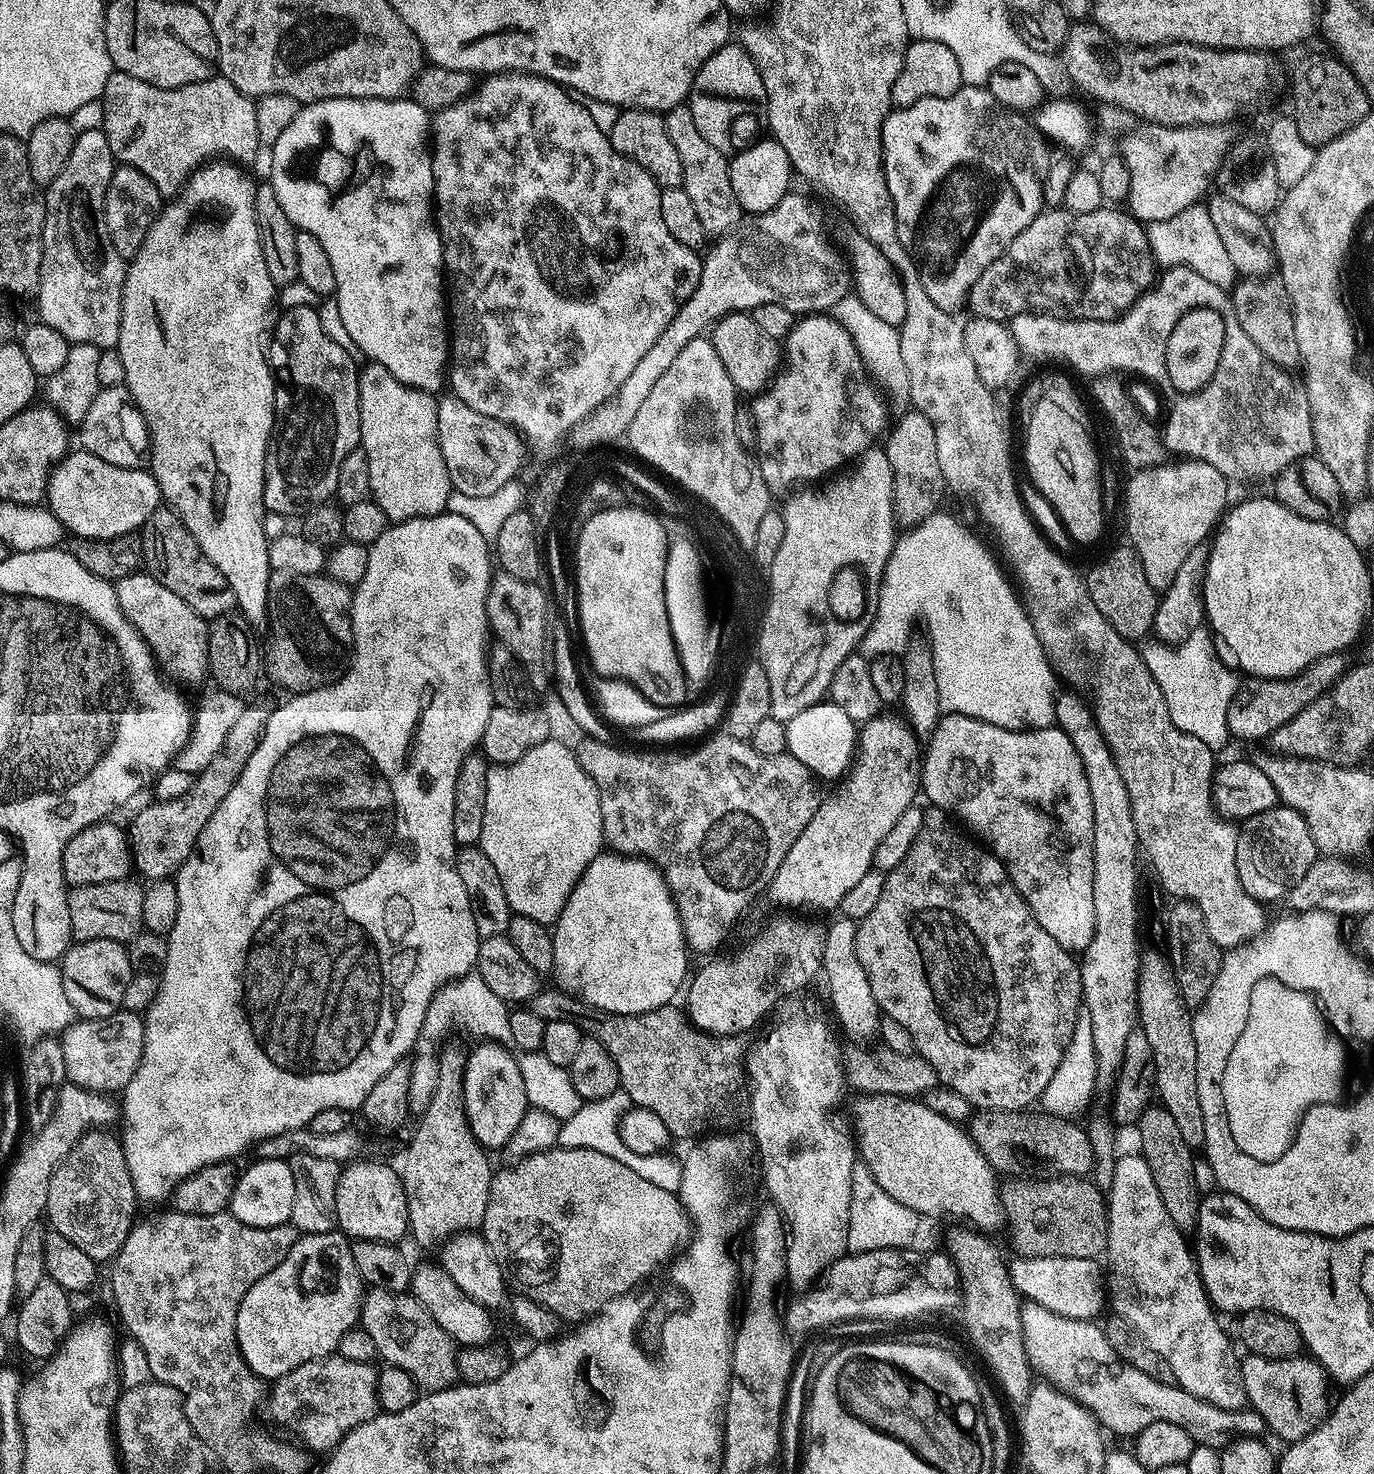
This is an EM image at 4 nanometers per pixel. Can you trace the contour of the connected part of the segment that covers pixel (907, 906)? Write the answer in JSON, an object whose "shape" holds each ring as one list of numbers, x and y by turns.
{"shape":[[932,815,927,817,923,831,910,848,910,854,902,858,895,870,885,875,882,894,878,897,874,910,870,910,870,914,866,914,866,918,857,923,856,957,858,962,862,962,862,970,866,970,866,978,870,978,870,990,874,990,874,998,881,1013,887,1019,889,1016,894,1023,901,1024,916,1039,915,1051,934,1068,943,1087,958,1090,958,1094,962,1094,962,1098,966,1098,966,1102,970,1102,976,1110,1023,1113,1031,1104,1035,1105,1039,1101,1050,1078,1054,1078,1054,1070,1058,1070,1058,1062,1062,1062,1066,1046,1070,1046,1084,994,1080,981,1080,965,1073,953,1058,946,1058,942,1054,942,1054,938,1050,938,1050,934,1046,934,1042,926,1038,926,1038,918,1034,918,1030,906,1022,898,1022,894,1018,894,1014,882,1008,877,1004,861,999,860,975,839,967,840,962,833,947,828,943,815]]}

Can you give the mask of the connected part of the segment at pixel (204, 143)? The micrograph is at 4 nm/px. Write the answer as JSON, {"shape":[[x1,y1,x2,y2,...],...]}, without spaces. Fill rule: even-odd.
{"shape":[[113,71,104,87,103,104,102,130,106,134,106,142,110,142,113,156,120,164,140,170,164,198,175,197,193,173,213,158,227,158,237,165,247,166,262,151,253,97,241,94,229,80,219,74,202,82,163,88,150,86,150,82,142,82,142,78,130,78,130,74,125,72]]}

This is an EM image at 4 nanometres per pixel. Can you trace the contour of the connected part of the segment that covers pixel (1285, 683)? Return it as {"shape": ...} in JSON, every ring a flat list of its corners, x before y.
{"shape":[[1335,652,1326,658,1318,658,1305,672,1299,672,1289,680,1257,680,1251,681,1249,688,1241,687,1228,708,1228,731,1240,740,1267,741,1290,718,1302,714,1318,697,1324,696,1335,686,1350,668,1344,652]]}

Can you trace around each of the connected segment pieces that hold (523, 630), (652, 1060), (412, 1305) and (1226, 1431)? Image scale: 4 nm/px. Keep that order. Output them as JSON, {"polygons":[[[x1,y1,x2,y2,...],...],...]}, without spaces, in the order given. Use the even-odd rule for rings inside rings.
{"polygons":[[[497,571,492,577,492,585,486,598,488,626,503,647,514,654,523,675,534,687,544,690,550,684,550,655,546,640,546,612,550,609,549,593,540,589,539,583,514,578,514,574]],[[545,987,536,993,536,997,530,1001,530,1007,534,1014,538,1014,538,1018,543,1020,569,1020,574,1022,574,1026,578,1026,584,1031,585,1037,602,1042,602,1046,606,1046,606,1054,610,1054,610,1058,614,1058,614,1066,618,1066,618,1074,620,1075,620,1088,625,1094,632,1099,633,1105,637,1108,645,1108,650,1110,650,1114,658,1114,658,1118,662,1118,662,1122,666,1125,669,1137,676,1138,681,1136,682,1139,691,1141,693,1138,703,1138,709,1134,720,1134,725,1130,732,1130,736,1123,746,1116,746,1044,740,1036,709,1036,707,1033,699,1031,692,1027,688,1018,683,1011,680,1012,676,1006,665,1006,655,1008,649,1012,642,1014,614,1014,613,1012,604,1012,600,1008,592,1008,586,1001,580,997,572,995,571,992,565,992,559,987]],[[368,1288,360,1301,359,1327,370,1334,374,1341,376,1355,385,1365,393,1364,414,1378,417,1389,424,1392,437,1392,443,1388,453,1387,457,1383,456,1353,457,1345,430,1318,430,1314,411,1294,401,1294]],[[1025,1303,1020,1310,1022,1318,1022,1334,1028,1360,1037,1373,1042,1372,1047,1381,1055,1384,1061,1391,1073,1395,1084,1407,1091,1409,1092,1415,1100,1422,1101,1429,1113,1432,1116,1436,1135,1438,1150,1422,1174,1422,1174,1426,1182,1426,1194,1443,1210,1446,1214,1449,1225,1448,1233,1440,1260,1438,1265,1435,1263,1418,1247,1407,1238,1410,1226,1410,1222,1406,1214,1406,1194,1394,1190,1394,1175,1382,1165,1382,1150,1378,1150,1374,1142,1374,1142,1370,1134,1370,1110,1346,1103,1327,1091,1320,1075,1320,1063,1317,1048,1310,1045,1306]]]}

